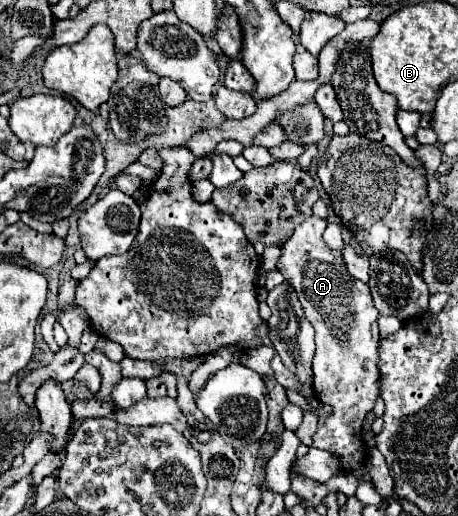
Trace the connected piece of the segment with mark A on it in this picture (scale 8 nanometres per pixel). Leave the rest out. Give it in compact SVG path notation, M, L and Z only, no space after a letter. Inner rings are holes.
M311 216L299 224L293 236L281 246L277 270L285 276L303 306L305 318L315 328L315 358L313 358L313 390L319 402L331 406L331 416L319 418L313 446L335 454L345 472L357 470L365 458L361 440L361 426L365 416L373 410L379 396L377 344L381 340L377 328L379 312L373 306L369 286L347 274L341 252L331 250L323 242L327 222Z

